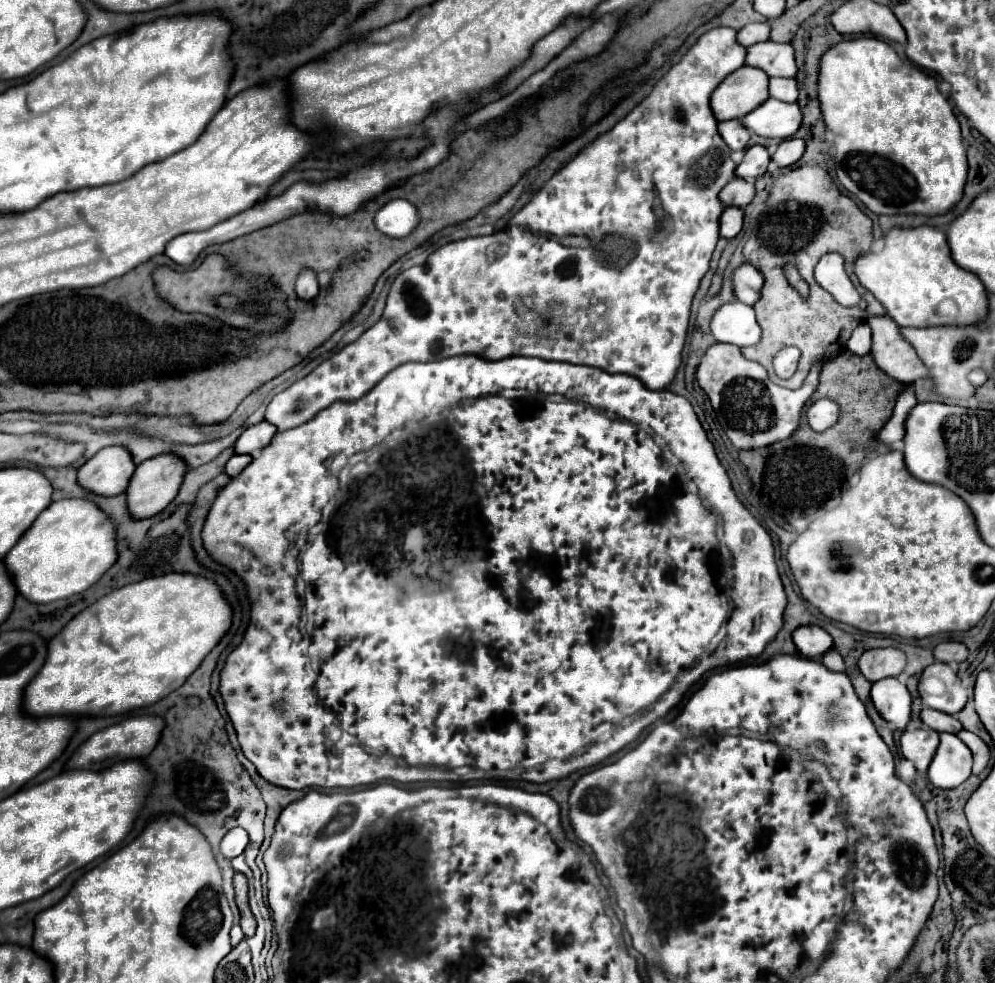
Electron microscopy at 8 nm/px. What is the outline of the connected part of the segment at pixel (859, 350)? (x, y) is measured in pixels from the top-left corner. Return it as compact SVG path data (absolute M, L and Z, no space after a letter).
M867 323L857 325L847 347L849 347L851 353L857 353L857 355L867 355L871 351L871 329L869 329Z

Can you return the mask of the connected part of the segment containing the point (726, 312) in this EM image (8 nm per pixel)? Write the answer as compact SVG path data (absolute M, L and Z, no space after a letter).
M741 301L725 303L715 311L711 317L711 333L717 341L737 347L749 347L761 339L761 327L757 325L753 307Z

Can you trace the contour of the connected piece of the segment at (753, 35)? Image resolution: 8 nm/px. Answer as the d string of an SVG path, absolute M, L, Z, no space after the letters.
M751 23L751 25L745 25L743 29L737 31L737 41L743 47L755 45L755 43L761 43L767 39L769 39L769 23Z

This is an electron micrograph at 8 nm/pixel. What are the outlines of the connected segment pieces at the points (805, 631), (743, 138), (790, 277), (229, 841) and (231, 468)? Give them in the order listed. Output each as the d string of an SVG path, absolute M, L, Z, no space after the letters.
M801 625L793 631L793 643L805 657L821 657L833 645L831 635L819 625Z
M723 121L719 123L717 127L721 131L721 137L723 141L729 145L731 151L745 151L747 149L747 143L749 143L749 131L737 121Z
M785 265L783 269L785 269L785 277L787 277L787 281L789 281L789 283L791 283L803 297L807 297L807 295L809 295L809 285L801 279L797 267L795 267L795 265Z
M233 827L221 841L221 853L227 857L227 859L233 859L237 855L243 853L243 849L247 847L249 843L249 835L245 833L245 829L241 827Z
M233 455L225 465L225 473L229 473L229 477L237 477L249 463L251 463L249 455Z

